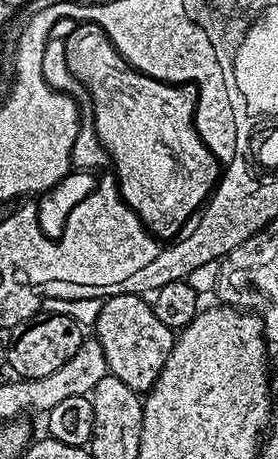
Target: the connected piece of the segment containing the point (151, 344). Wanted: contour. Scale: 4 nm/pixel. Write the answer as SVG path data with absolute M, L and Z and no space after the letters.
M120 293L106 298L101 304L99 319L95 326L95 338L102 345L106 355L106 367L112 376L123 379L131 387L144 395L159 379L167 355L171 355L175 340L174 330L163 325L155 315L152 304L140 294Z

